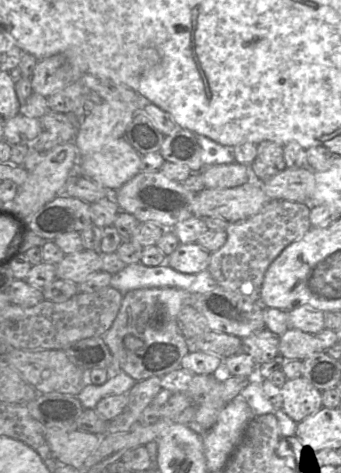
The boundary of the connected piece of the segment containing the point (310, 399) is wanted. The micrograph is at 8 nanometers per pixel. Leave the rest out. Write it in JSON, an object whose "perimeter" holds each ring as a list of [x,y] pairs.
{"perimeter":[[[302,377],[287,379],[280,390],[283,400],[281,409],[296,423],[323,407],[322,392]]]}

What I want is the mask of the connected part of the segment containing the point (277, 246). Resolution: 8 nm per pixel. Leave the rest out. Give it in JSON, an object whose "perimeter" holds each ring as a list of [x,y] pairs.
{"perimeter":[[[271,201],[259,213],[238,222],[228,222],[226,243],[211,253],[208,267],[216,284],[250,303],[259,303],[261,286],[270,264],[311,227],[308,203]]]}

